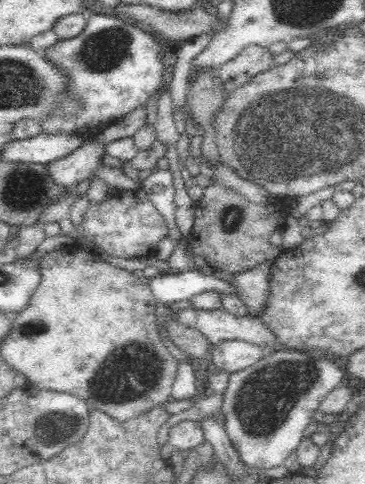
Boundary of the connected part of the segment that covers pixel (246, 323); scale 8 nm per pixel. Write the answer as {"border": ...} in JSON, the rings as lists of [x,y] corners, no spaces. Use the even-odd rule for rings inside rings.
{"border":[[[191,307],[179,310],[176,319],[182,325],[200,331],[211,347],[223,341],[238,340],[259,345],[266,351],[279,348],[273,331],[257,316],[238,317],[225,309],[203,310]]]}

